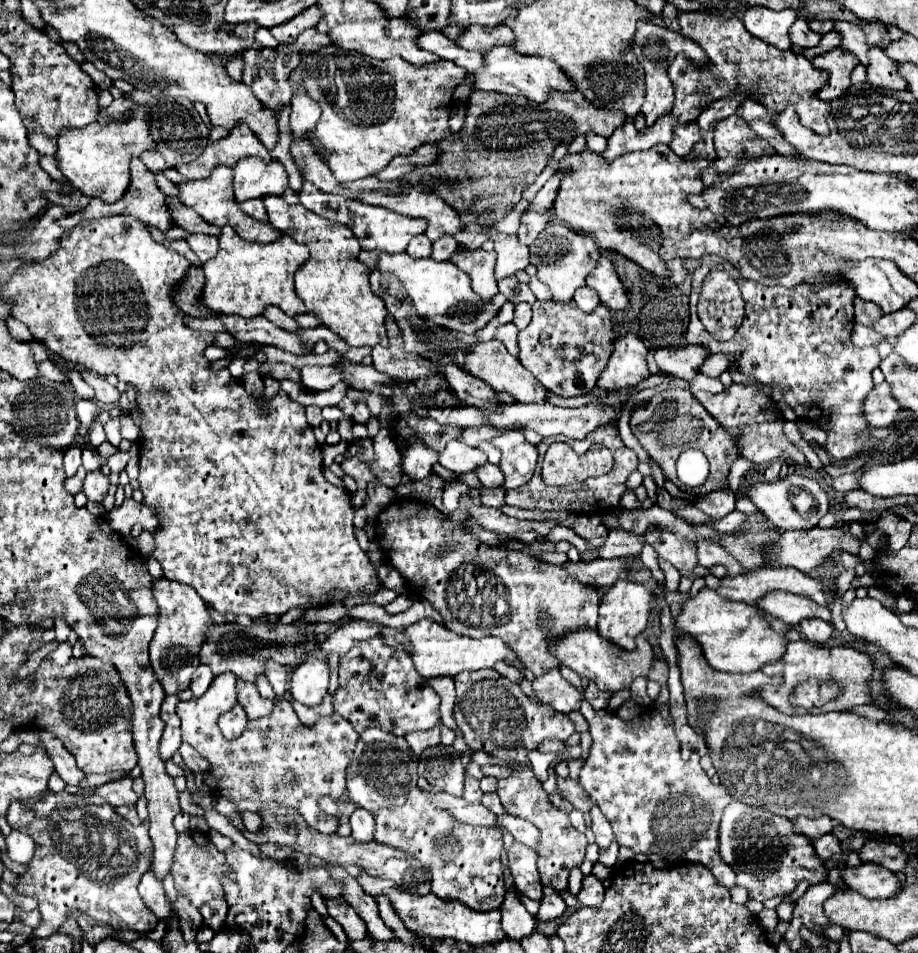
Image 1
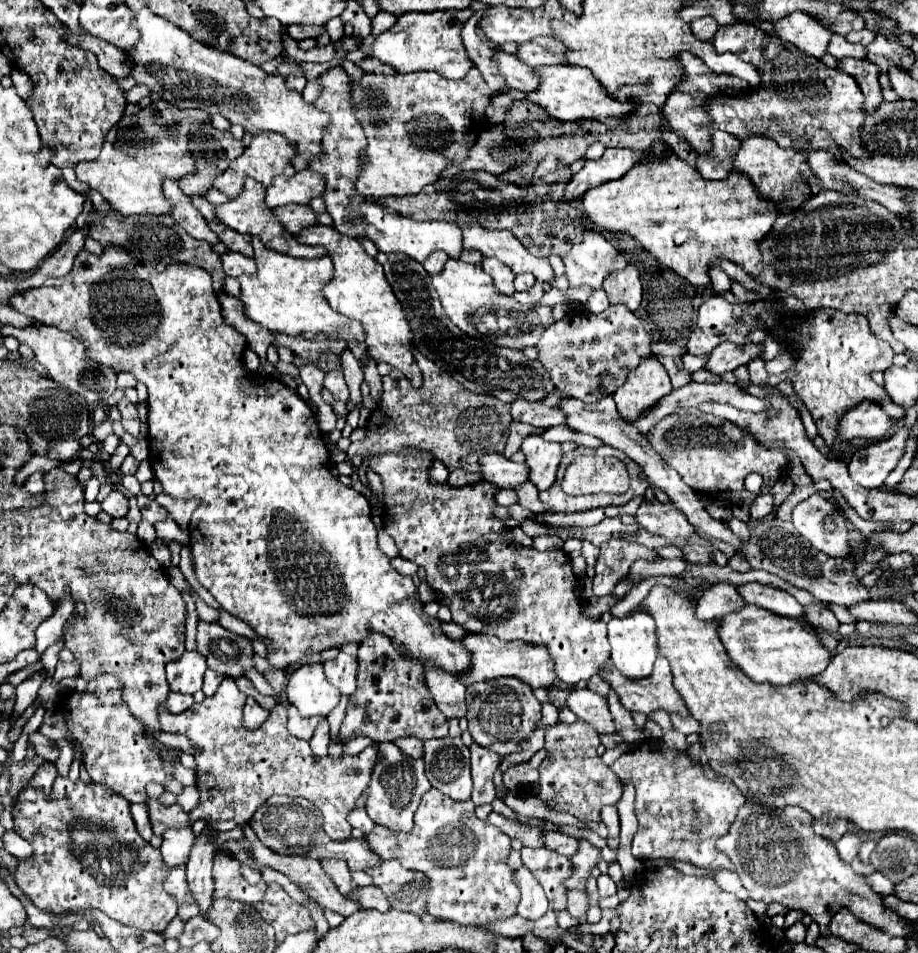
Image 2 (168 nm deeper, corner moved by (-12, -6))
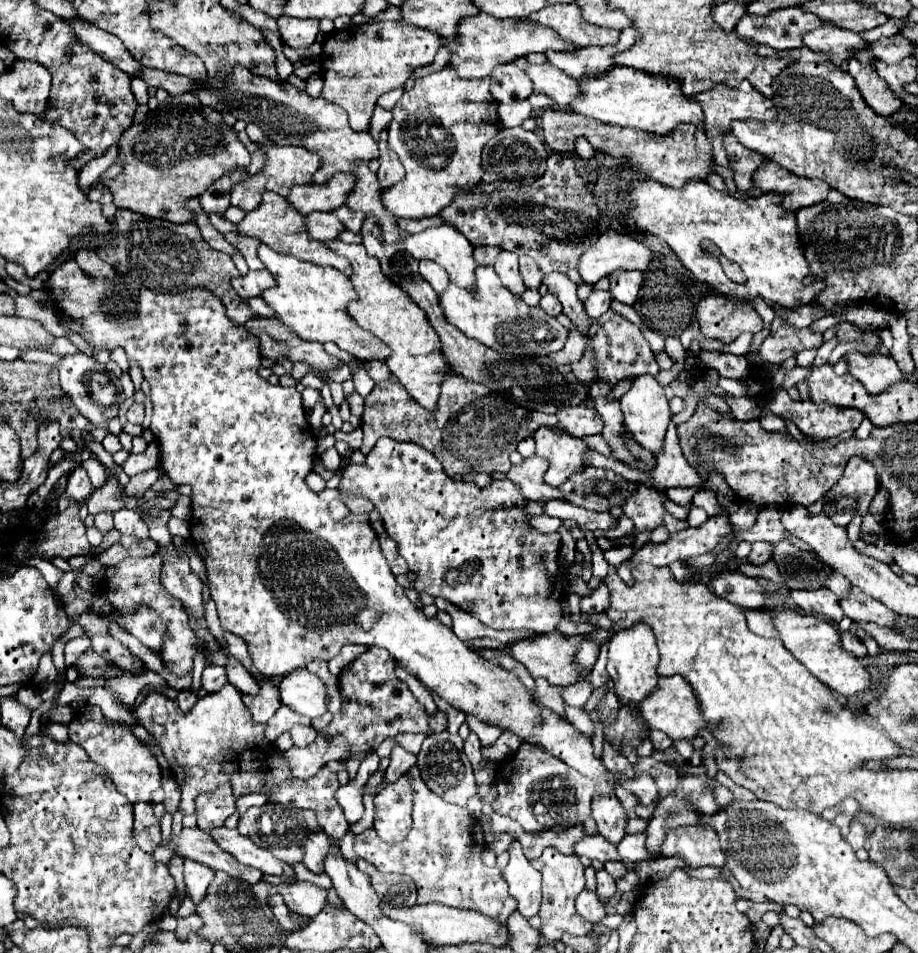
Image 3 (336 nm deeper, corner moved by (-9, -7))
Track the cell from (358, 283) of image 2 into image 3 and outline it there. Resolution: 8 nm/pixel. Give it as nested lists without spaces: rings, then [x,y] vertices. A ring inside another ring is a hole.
[[[339,239],[325,241],[325,245],[337,255],[347,257],[353,267],[351,283],[357,293],[357,301],[349,303],[347,313],[357,321],[357,325],[371,331],[391,349],[391,355],[385,359],[385,363],[389,371],[399,379],[399,383],[407,389],[407,393],[425,409],[435,409],[439,397],[439,383],[443,379],[443,373],[449,371],[449,365],[439,353],[441,347],[439,347],[437,333],[429,327],[425,313],[409,299],[409,295],[405,295],[399,287],[389,283],[385,275],[381,275],[381,267],[377,259],[367,255],[363,245],[347,245]],[[435,349],[437,355],[431,355]]]

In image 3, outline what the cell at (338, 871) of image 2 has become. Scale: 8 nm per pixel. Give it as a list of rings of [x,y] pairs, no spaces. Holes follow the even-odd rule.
[[[325,833],[309,835],[309,839],[305,843],[305,859],[303,859],[303,863],[313,873],[323,873],[323,861],[333,851],[335,851],[335,847],[329,843]]]

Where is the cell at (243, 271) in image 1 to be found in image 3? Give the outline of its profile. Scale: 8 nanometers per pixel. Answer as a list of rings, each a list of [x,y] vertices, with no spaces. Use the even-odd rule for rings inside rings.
[[[259,245],[257,255],[277,281],[275,287],[261,293],[261,299],[269,305],[269,309],[277,313],[277,319],[283,321],[299,339],[317,343],[333,341],[335,345],[339,345],[339,349],[349,351],[359,359],[385,359],[385,355],[389,355],[389,349],[385,347],[385,343],[381,343],[381,339],[361,329],[345,313],[345,303],[357,297],[353,295],[353,287],[349,287],[349,277],[345,273],[335,267],[321,267],[289,255],[279,255],[265,245]]]

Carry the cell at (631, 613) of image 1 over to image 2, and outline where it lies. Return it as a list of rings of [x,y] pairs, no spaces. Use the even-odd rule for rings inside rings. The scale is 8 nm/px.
[[[636,610],[628,614],[626,618],[614,618],[608,622],[608,638],[612,646],[612,662],[614,666],[630,680],[648,678],[652,674],[652,666],[656,660],[656,634],[654,634],[654,622],[652,616]]]

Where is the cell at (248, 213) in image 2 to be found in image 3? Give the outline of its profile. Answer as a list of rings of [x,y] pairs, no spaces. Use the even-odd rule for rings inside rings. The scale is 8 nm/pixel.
[[[265,191],[261,205],[257,209],[249,211],[245,215],[245,219],[237,223],[237,231],[239,231],[239,235],[259,239],[261,243],[269,245],[277,253],[293,255],[293,257],[297,257],[301,261],[319,263],[319,261],[327,261],[327,257],[331,257],[331,253],[327,253],[327,247],[323,243],[309,239],[309,235],[307,235],[307,231],[303,227],[303,215],[293,211],[293,207],[289,207],[285,197],[281,197],[277,193],[271,193],[271,191]]]

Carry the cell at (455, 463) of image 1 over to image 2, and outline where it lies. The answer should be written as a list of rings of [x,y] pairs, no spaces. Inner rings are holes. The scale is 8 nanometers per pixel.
[[[486,454],[480,458],[480,470],[486,482],[492,482],[500,488],[514,490],[516,486],[528,482],[528,466],[510,462],[502,454]]]

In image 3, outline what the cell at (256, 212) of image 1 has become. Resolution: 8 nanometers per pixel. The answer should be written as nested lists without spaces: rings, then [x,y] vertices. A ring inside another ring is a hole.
[[[313,211],[311,215],[305,215],[305,229],[311,239],[325,241],[325,239],[337,239],[337,235],[343,231],[343,225],[333,213]]]

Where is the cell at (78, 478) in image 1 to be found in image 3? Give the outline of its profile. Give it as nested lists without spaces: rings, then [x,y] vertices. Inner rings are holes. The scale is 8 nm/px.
[[[107,481],[101,489],[95,489],[91,497],[87,499],[87,507],[91,515],[97,515],[99,511],[117,511],[123,507],[121,501],[117,501],[117,495],[121,495],[123,489],[117,481]]]

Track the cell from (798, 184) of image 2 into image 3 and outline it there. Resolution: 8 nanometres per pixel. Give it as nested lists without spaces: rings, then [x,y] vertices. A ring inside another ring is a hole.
[[[765,159],[753,173],[753,185],[759,191],[785,195],[785,199],[781,201],[781,207],[785,207],[785,211],[799,211],[803,207],[821,203],[831,189],[821,179],[799,177],[791,171],[785,171],[785,167],[781,167],[773,159]]]

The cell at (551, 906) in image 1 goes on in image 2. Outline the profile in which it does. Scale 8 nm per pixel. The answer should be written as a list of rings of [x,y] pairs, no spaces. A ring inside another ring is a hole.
[[[568,890],[568,912],[574,918],[584,918],[588,910],[588,896],[584,890]]]

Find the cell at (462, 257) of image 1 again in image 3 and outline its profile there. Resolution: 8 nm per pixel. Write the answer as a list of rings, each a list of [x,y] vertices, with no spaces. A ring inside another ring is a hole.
[[[501,251],[495,259],[495,273],[499,275],[501,283],[515,295],[521,295],[525,291],[525,285],[521,281],[521,273],[519,273],[519,263],[517,263],[517,255],[511,251]]]

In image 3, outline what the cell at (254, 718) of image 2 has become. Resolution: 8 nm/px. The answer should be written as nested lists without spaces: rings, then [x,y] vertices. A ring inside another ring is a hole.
[[[269,681],[261,683],[261,691],[257,697],[243,697],[245,705],[251,711],[251,721],[253,723],[267,723],[275,711],[281,707],[281,699],[277,695],[277,687],[271,685]]]

